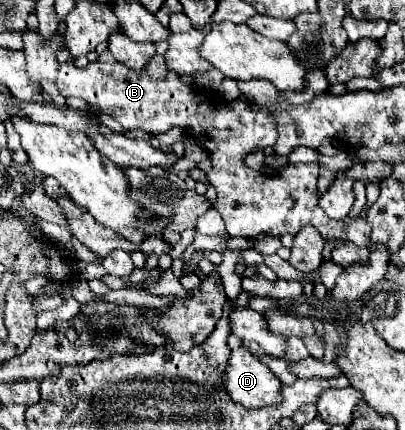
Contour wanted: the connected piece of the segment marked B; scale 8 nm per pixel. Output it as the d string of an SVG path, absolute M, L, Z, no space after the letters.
M105 51L85 69L77 69L71 63L61 63L55 83L63 97L85 99L117 119L127 131L141 129L159 135L171 127L181 127L183 131L189 131L195 141L199 133L199 143L207 149L213 163L211 171L207 173L209 183L217 191L217 201L213 207L221 213L231 237L257 239L263 235L297 235L303 225L311 223L329 243L345 241L369 245L371 225L363 215L333 221L319 207L317 163L287 165L283 171L273 175L253 171L245 165L245 155L272 147L278 138L273 117L267 111L257 111L257 105L251 101L243 97L225 101L217 93L199 97L199 91L193 91L193 87L185 85L177 73L165 67L165 59L161 55L155 55L141 71L133 71Z

